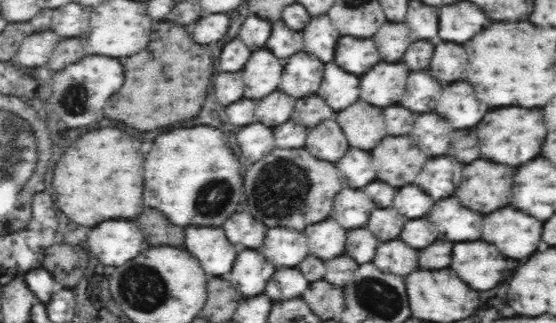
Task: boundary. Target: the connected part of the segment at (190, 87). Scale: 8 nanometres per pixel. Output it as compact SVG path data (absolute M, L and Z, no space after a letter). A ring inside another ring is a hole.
M168 19L162 23L158 22L156 29L152 31L152 39L146 51L134 57L120 59L124 65L126 81L124 81L124 87L118 93L114 93L114 97L110 97L110 101L106 103L104 107L106 115L110 119L124 121L126 125L132 125L142 131L164 127L180 119L192 119L200 111L210 85L210 77L212 77L210 53L212 53L210 47L198 45L182 25L168 23ZM158 65L162 69L158 69Z

